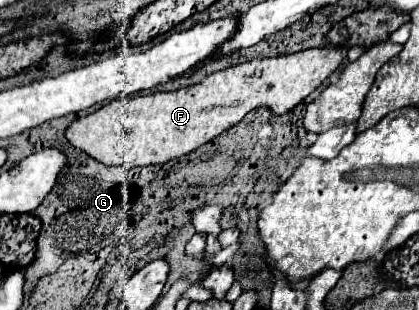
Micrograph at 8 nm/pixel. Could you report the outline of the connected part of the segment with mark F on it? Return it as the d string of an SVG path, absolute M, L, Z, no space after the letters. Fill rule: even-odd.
M326 46L276 58L254 58L206 76L202 86L196 84L176 92L118 98L100 110L78 118L66 130L66 138L88 156L110 166L124 166L124 170L178 160L214 140L216 134L222 134L238 124L251 110L264 106L272 112L272 116L288 114L340 66L346 52L348 48ZM214 108L218 108L218 116L212 122Z

